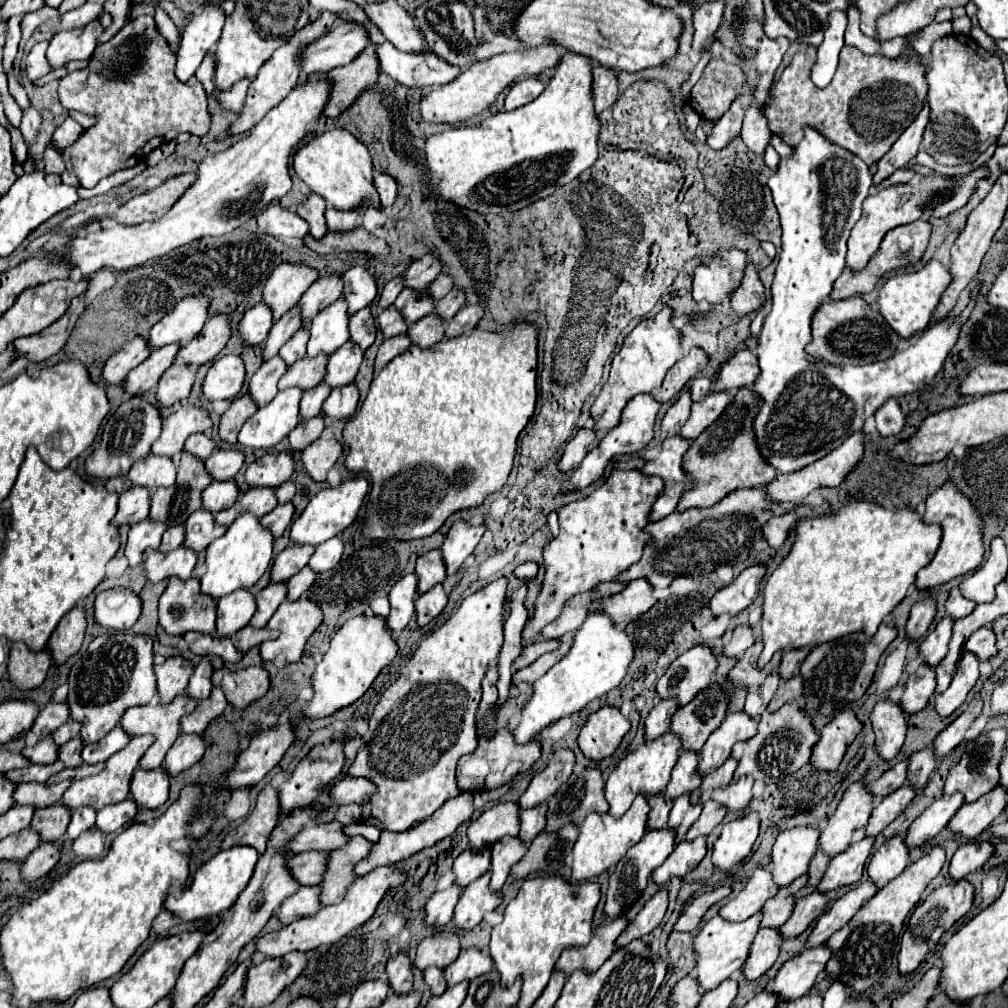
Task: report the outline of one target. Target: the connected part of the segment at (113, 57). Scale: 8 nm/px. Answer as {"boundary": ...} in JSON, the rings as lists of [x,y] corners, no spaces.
{"boundary":[[[139,16],[129,22],[105,44],[99,44],[87,64],[87,68],[69,72],[59,80],[59,100],[67,110],[79,110],[95,118],[95,124],[87,128],[75,144],[63,150],[63,160],[69,172],[77,174],[85,188],[93,188],[101,178],[117,172],[119,168],[131,168],[145,162],[149,152],[165,142],[171,142],[181,132],[205,136],[211,128],[211,112],[207,104],[207,92],[203,84],[193,76],[181,82],[175,76],[175,52],[157,28],[155,18]]]}

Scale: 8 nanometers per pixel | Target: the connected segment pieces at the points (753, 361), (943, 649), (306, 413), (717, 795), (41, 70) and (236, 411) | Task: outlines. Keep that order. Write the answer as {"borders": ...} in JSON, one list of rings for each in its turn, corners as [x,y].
{"borders":[[[[739,350],[731,360],[727,360],[719,372],[719,380],[715,384],[715,390],[725,388],[741,388],[741,386],[753,386],[755,378],[759,374],[759,362],[757,356],[751,350]]],[[[943,616],[943,620],[935,626],[935,630],[921,642],[921,656],[927,664],[937,666],[947,654],[947,644],[951,640],[955,620],[951,616]]],[[[319,384],[319,386],[313,388],[311,392],[303,392],[299,418],[301,418],[301,420],[311,420],[311,416],[313,416],[313,418],[319,416],[321,406],[323,406],[323,402],[327,400],[329,392],[331,392],[331,390],[329,390],[325,384]]],[[[743,776],[737,782],[731,782],[727,788],[715,790],[711,798],[733,812],[743,812],[751,802],[751,786],[753,786],[751,776]]],[[[37,42],[33,48],[31,48],[31,52],[29,52],[29,56],[25,58],[25,70],[27,70],[27,76],[31,78],[31,80],[39,80],[39,78],[43,78],[45,74],[49,74],[51,72],[51,64],[49,64],[49,60],[47,60],[47,44],[49,42]]],[[[239,396],[231,402],[229,410],[221,416],[221,424],[219,424],[219,438],[227,444],[235,444],[237,442],[237,434],[241,430],[241,426],[247,422],[247,418],[257,410],[255,402],[249,400],[249,396]]]]}

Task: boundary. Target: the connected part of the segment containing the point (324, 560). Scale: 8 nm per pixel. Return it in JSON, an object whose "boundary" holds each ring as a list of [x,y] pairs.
{"boundary":[[[335,536],[335,540],[327,540],[327,544],[315,548],[315,554],[309,560],[309,568],[317,574],[331,570],[341,560],[341,554],[343,554],[343,542]]]}

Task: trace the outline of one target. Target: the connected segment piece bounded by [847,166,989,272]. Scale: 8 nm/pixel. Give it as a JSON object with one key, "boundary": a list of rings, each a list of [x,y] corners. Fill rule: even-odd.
{"boundary":[[[979,168],[971,174],[965,176],[953,176],[953,178],[943,178],[943,176],[935,176],[929,174],[925,176],[919,184],[917,182],[907,182],[907,184],[897,184],[897,186],[889,186],[885,190],[879,190],[877,194],[871,194],[865,210],[863,210],[863,220],[859,220],[859,224],[855,224],[851,236],[849,236],[849,252],[847,252],[847,268],[851,268],[851,272],[861,272],[867,262],[871,260],[871,256],[877,252],[883,236],[899,226],[899,224],[907,224],[919,218],[931,218],[931,216],[947,216],[953,210],[961,208],[967,204],[969,196],[973,194],[977,180],[985,178],[989,172],[987,168]]]}

